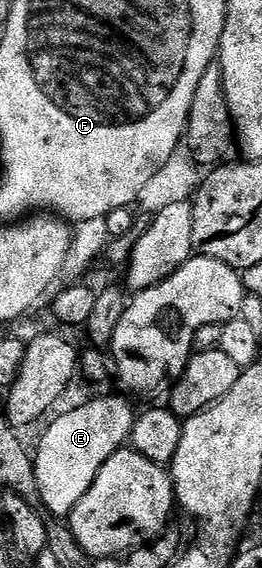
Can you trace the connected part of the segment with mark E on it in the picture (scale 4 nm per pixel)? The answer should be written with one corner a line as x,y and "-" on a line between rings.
125,396
122,397
98,397
95,401
86,401
60,414
47,427
33,459
41,508
54,516
51,518
69,518
76,503
88,495
88,487
92,487
100,467
129,442
136,409
125,401

